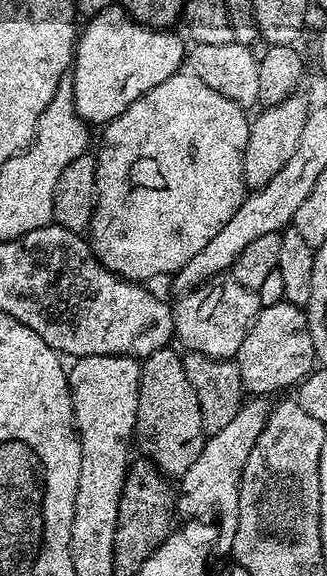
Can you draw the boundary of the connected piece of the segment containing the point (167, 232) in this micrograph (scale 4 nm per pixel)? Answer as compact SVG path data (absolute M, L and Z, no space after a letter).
M178 72L151 88L117 119L104 127L97 159L97 201L89 221L87 241L93 257L126 282L148 283L148 278L172 276L184 268L239 212L247 187L243 156L249 147L250 119L227 96L219 96L199 76Z

